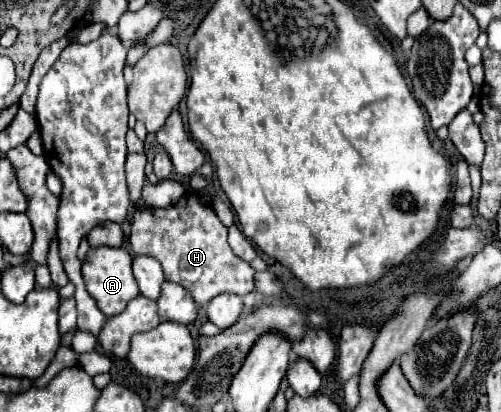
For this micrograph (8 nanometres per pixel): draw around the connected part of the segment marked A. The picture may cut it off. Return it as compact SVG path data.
M93 247L83 261L83 279L89 295L97 301L97 307L109 317L121 313L127 303L139 295L139 287L131 273L131 253L123 247Z

